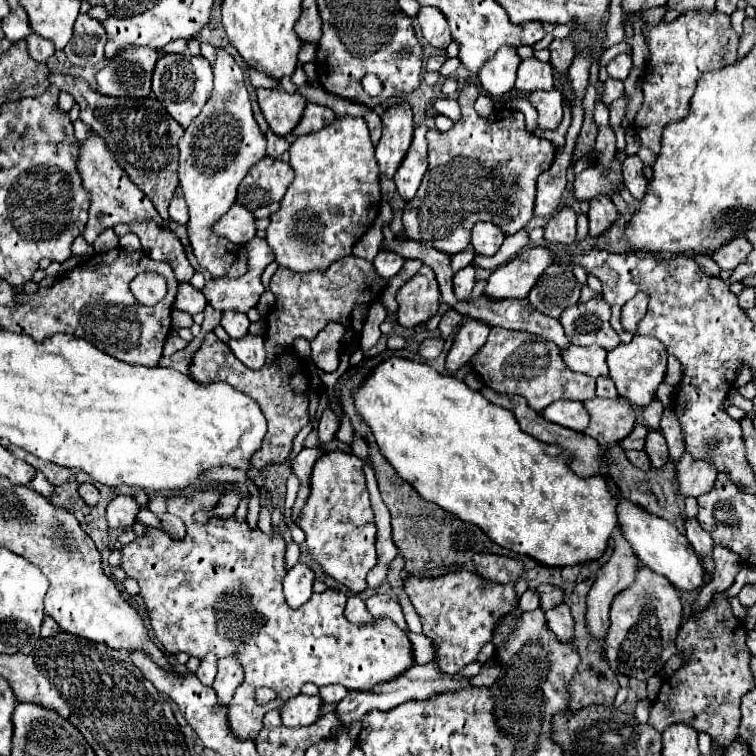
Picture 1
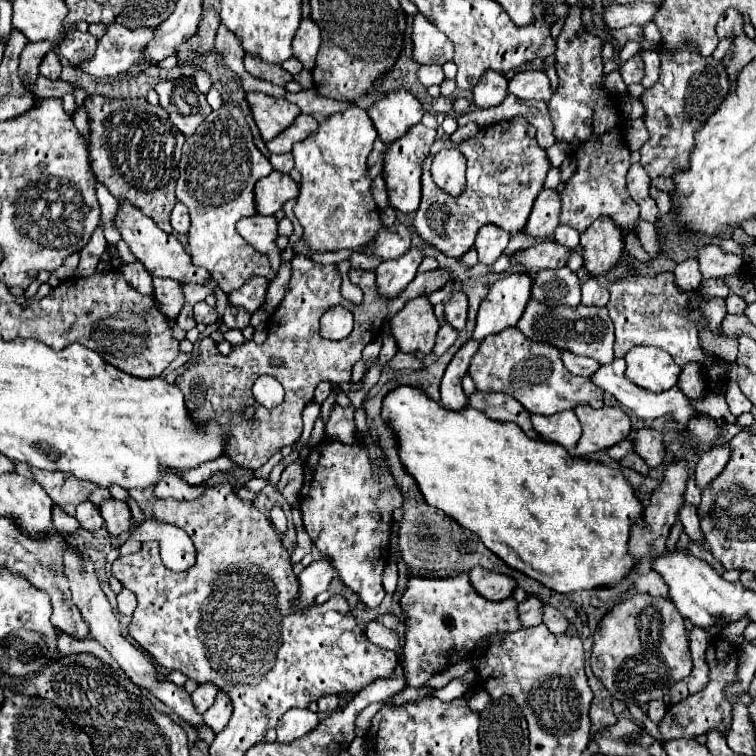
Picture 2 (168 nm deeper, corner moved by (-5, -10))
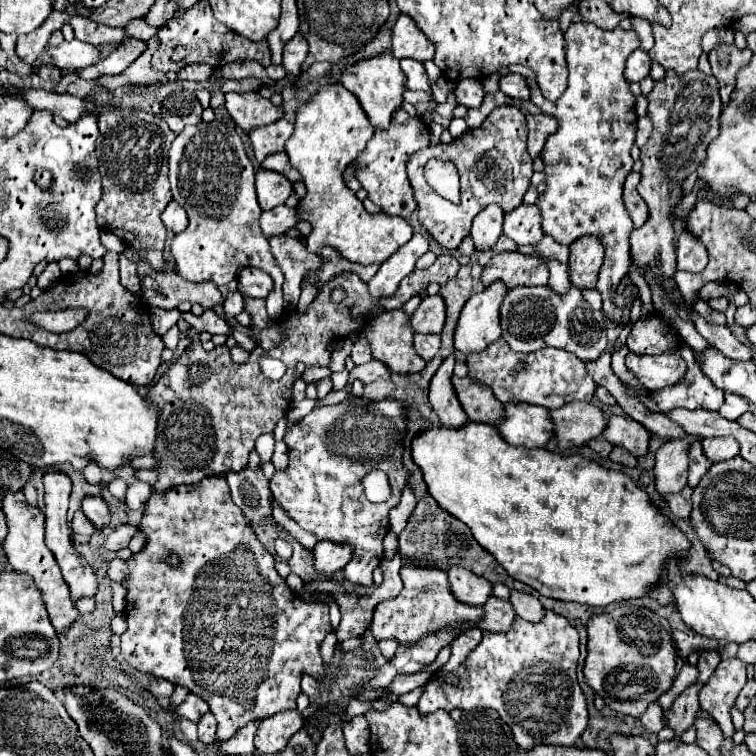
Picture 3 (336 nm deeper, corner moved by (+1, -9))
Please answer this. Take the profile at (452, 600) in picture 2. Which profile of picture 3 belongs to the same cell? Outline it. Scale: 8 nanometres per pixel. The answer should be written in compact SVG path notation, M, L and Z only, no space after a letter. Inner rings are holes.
M403 565L401 579L403 579L403 591L399 593L399 597L395 597L391 601L383 601L381 605L377 605L377 609L373 613L371 631L377 641L395 637L395 639L399 639L401 645L415 645L417 641L421 641L421 637L427 637L429 633L437 633L441 629L461 627L461 625L475 627L481 621L483 607L463 605L461 601L455 601L451 589L449 589L445 571Z

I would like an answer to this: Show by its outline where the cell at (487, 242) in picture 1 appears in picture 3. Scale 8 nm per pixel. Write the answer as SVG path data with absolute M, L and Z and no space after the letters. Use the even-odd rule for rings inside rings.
M489 205L473 219L469 237L473 239L477 251L489 251L489 247L497 243L501 233L503 233L503 211L497 205Z

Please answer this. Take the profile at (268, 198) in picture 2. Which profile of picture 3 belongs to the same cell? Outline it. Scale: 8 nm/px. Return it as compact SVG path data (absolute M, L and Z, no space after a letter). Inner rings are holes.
M265 169L257 171L255 187L257 187L259 207L263 211L273 209L277 205L283 205L293 191L293 185L287 181L285 175L275 173L275 171L265 171Z

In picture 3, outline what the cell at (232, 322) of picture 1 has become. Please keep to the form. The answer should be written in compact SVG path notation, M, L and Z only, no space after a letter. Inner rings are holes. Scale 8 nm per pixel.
M229 291L227 293L227 299L223 301L223 311L227 317L237 317L241 311L243 311L243 297L237 293L237 291Z

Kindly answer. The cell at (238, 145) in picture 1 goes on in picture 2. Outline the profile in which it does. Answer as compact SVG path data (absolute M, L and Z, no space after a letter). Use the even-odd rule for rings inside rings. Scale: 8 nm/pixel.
M225 102L213 114L209 114L203 120L203 124L199 126L199 130L195 130L195 134L191 138L187 138L183 144L183 154L181 154L181 162L179 162L179 180L177 180L177 200L183 202L191 214L189 256L195 266L201 266L211 274L211 278L217 282L217 286L225 294L243 286L245 278L249 278L251 274L263 274L269 280L273 280L277 276L271 270L269 260L263 254L259 254L253 246L249 246L235 228L241 218L257 214L253 188L255 188L255 182L259 178L267 176L271 170L273 168L271 168L269 160L253 144L253 136L245 122L245 114L241 112L241 108L237 108L235 104L229 104L229 102Z

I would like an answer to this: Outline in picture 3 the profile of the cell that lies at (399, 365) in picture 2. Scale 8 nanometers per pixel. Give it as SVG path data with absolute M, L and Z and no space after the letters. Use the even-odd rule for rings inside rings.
M369 361L369 363L365 363L365 365L355 367L355 369L349 373L349 381L361 379L363 383L371 383L371 381L377 381L379 377L383 377L385 373L389 373L389 369L385 369L385 365L381 365L381 361Z

